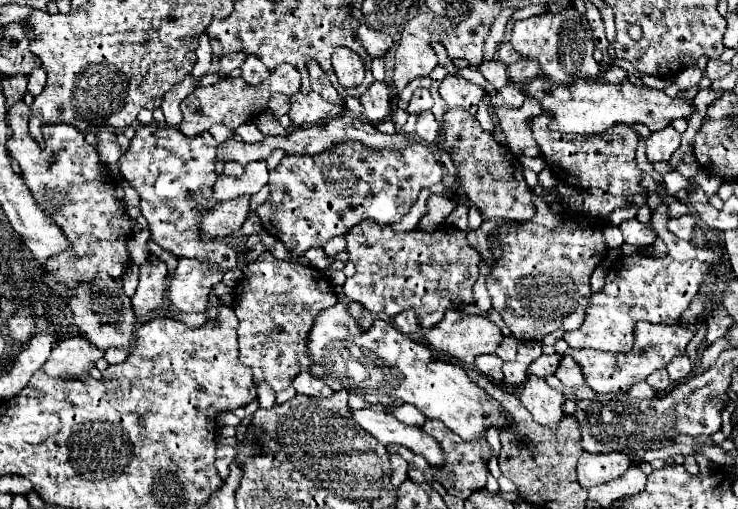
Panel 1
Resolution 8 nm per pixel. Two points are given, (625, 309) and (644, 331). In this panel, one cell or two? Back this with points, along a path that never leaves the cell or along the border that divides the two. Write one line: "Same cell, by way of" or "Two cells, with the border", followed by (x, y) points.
Two cells, with the border (587, 348), (615, 354), (629, 353), (634, 344), (634, 327), (640, 321), (671, 326), (681, 324)

